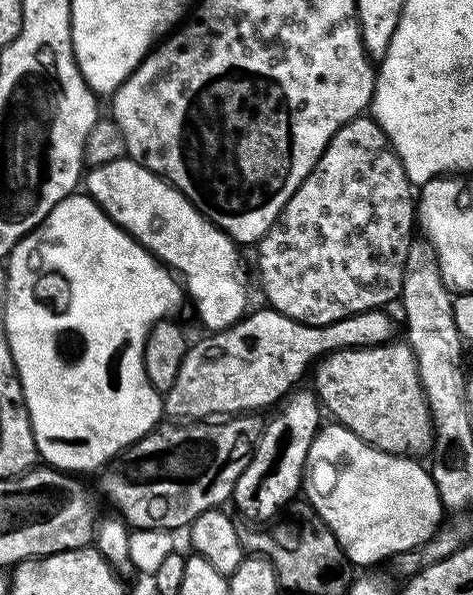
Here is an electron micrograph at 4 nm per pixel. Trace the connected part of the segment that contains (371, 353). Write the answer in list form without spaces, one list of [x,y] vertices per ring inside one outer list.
[[[408,344],[371,345],[368,347],[341,347],[328,354],[325,361],[313,377],[312,388],[325,405],[334,413],[336,420],[350,429],[356,437],[362,437],[367,444],[384,453],[404,455],[414,459],[424,458],[424,453],[434,448],[433,422],[429,416],[429,407],[425,403],[425,394],[416,374],[417,359]]]

